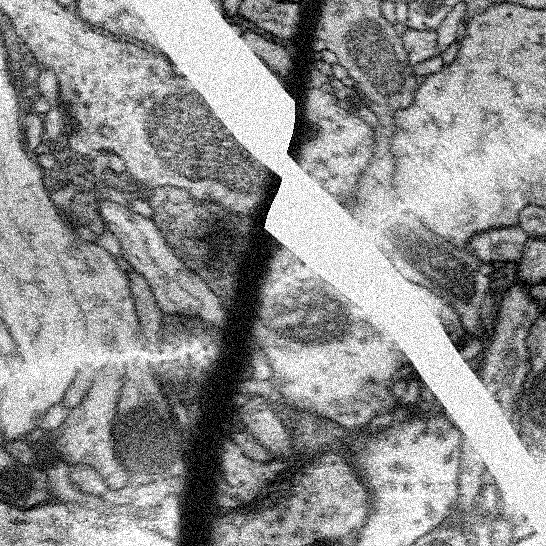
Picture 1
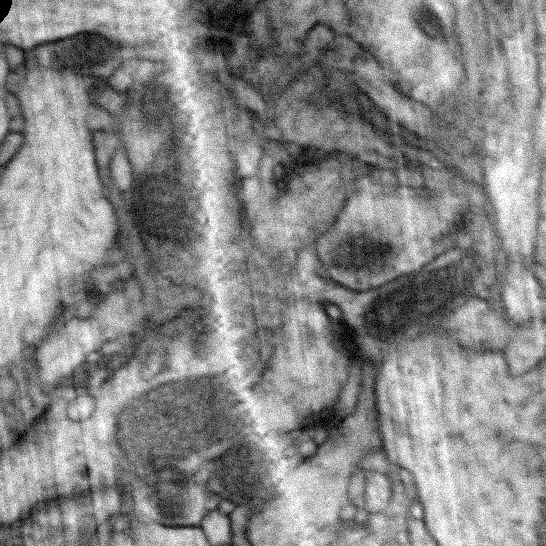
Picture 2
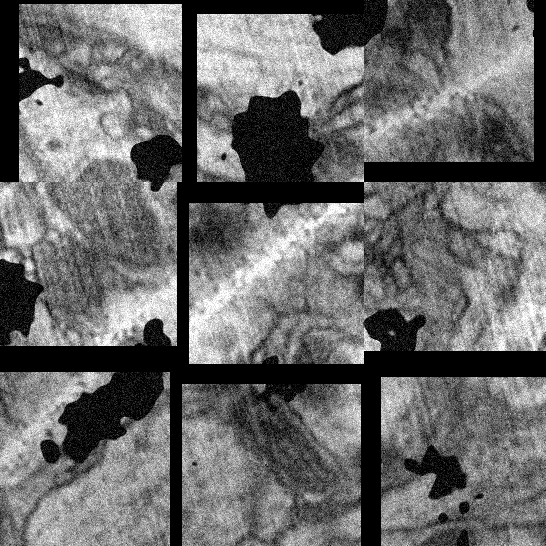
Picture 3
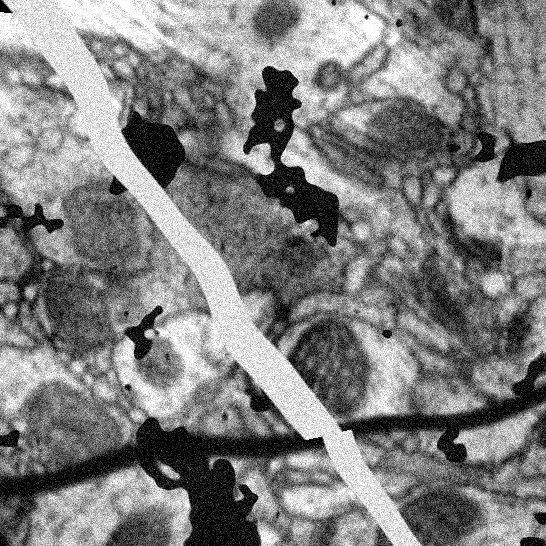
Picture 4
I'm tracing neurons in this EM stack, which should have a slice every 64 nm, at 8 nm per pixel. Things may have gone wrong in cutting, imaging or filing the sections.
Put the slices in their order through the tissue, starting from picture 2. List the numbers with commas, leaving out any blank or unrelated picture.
2, 3, 1, 4

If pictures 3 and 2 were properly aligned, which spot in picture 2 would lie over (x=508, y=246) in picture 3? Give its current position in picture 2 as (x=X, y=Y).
(x=319, y=41)

